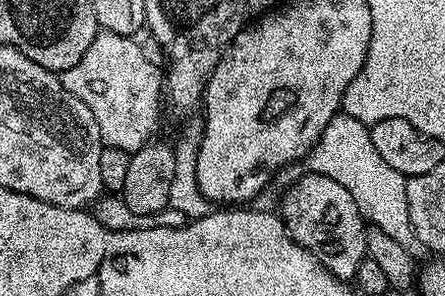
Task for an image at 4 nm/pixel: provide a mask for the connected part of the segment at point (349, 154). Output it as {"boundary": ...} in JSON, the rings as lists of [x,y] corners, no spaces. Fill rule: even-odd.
{"boundary":[[[345,114],[334,116],[332,122],[328,122],[324,134],[320,134],[314,149],[304,157],[305,164],[307,173],[340,182],[340,186],[352,194],[352,202],[356,202],[367,225],[384,230],[384,234],[400,242],[400,246],[404,246],[410,256],[422,258],[427,255],[428,245],[420,242],[408,214],[407,177],[392,170],[392,166],[380,158],[369,127],[364,122]]]}

